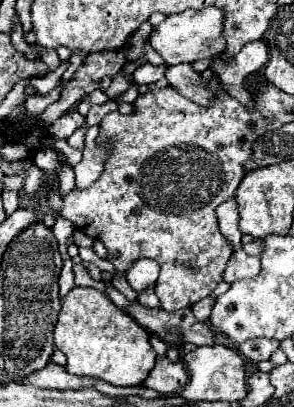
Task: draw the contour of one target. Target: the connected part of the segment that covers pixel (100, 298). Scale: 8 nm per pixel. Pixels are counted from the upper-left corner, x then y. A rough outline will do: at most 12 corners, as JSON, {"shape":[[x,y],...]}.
{"shape":[[104,292],[62,298],[54,346],[66,370],[138,386],[148,336]]}

